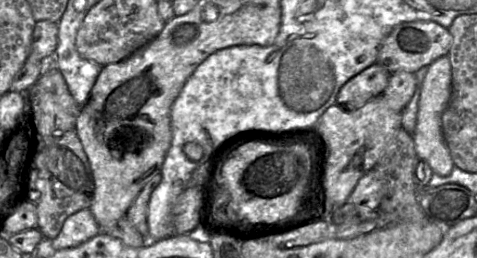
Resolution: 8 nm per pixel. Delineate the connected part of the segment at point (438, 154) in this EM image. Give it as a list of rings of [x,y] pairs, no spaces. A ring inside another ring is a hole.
[[[444,55],[429,65],[424,77],[420,92],[417,122],[413,133],[418,158],[427,162],[432,172],[439,176],[448,176],[454,168],[441,128],[441,117],[450,102],[451,96],[451,63],[448,55]]]

